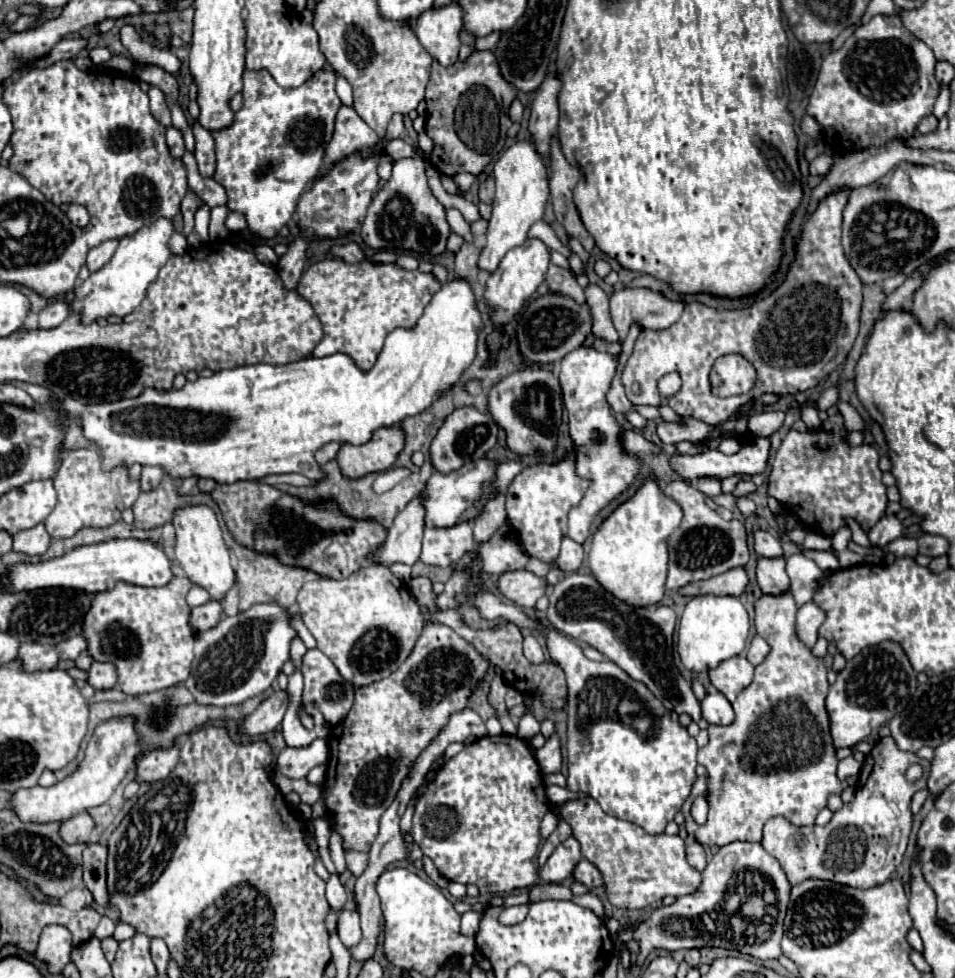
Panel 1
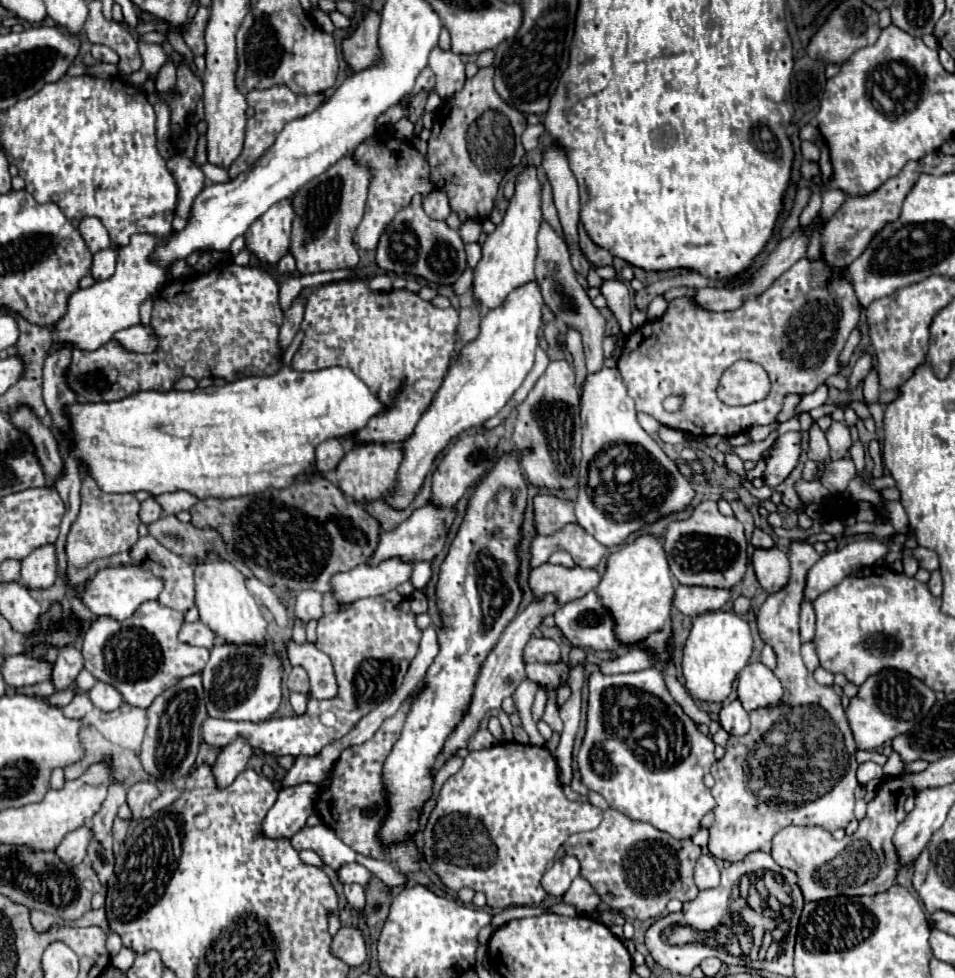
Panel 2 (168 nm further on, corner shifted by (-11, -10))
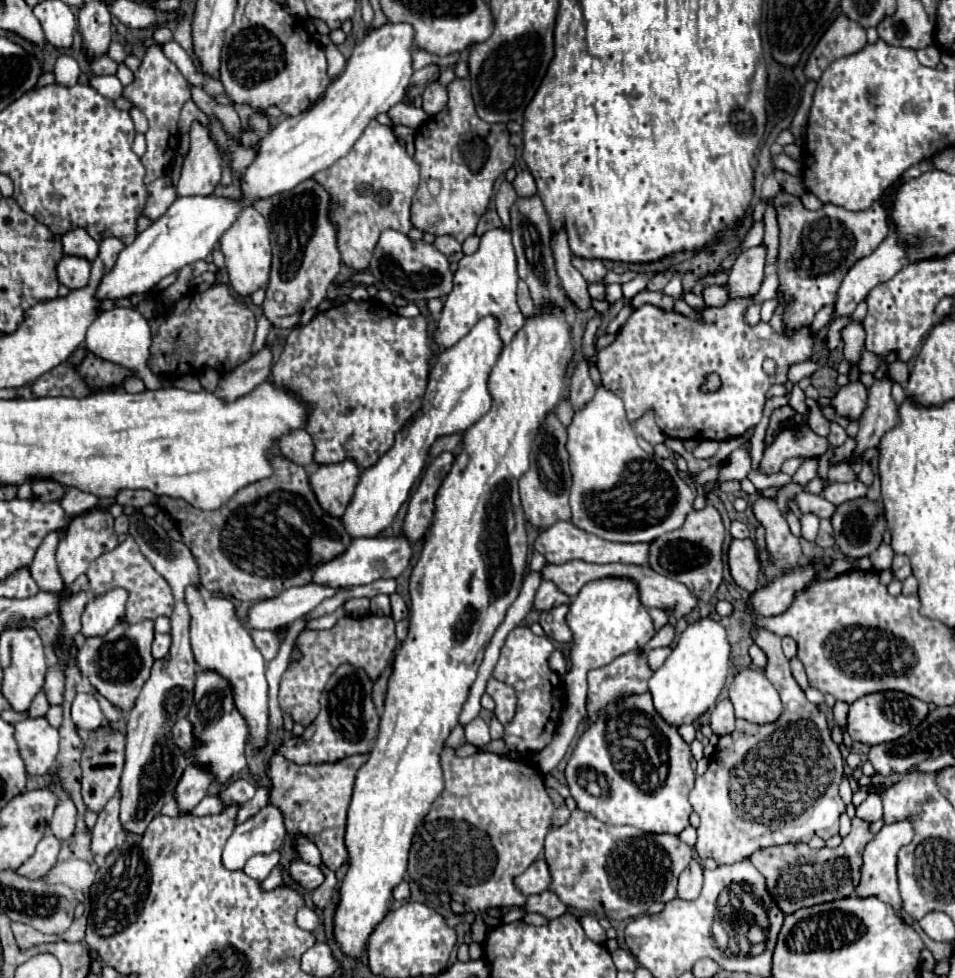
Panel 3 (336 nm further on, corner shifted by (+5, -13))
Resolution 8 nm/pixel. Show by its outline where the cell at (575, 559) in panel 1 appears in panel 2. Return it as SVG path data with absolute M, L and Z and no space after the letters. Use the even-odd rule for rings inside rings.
M566 524L564 528L548 534L536 536L532 542L532 566L540 566L556 550L566 550L576 564L584 568L594 568L606 556L608 548L602 546L592 534L588 534L580 524Z

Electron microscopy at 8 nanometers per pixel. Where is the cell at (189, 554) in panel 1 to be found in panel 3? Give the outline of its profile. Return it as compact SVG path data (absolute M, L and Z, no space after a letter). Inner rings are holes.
M188 585L186 605L190 611L190 643L200 669L212 669L234 685L238 711L246 717L254 747L266 745L268 735L268 683L264 677L264 657L256 649L250 629L238 617L230 597L204 593L202 587Z

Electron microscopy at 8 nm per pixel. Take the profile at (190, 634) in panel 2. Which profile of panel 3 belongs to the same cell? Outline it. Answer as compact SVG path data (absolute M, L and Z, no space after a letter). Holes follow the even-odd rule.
M158 633L154 637L154 643L152 643L152 655L154 655L154 659L162 659L168 653L170 645L172 645L172 635L170 633L164 633L164 635Z

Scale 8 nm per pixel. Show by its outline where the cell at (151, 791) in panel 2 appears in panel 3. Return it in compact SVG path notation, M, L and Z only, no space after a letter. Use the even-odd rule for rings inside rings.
M116 793L106 803L102 813L98 815L96 827L92 829L92 847L90 849L94 855L106 857L118 845L118 837L122 833L118 813L120 813L120 793Z

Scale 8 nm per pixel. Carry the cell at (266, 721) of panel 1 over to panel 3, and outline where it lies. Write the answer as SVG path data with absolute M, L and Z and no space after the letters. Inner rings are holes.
M200 765L186 767L186 771L176 787L176 801L180 803L180 807L184 811L194 809L206 797L212 781L214 781L214 777L212 777L210 769L200 767Z

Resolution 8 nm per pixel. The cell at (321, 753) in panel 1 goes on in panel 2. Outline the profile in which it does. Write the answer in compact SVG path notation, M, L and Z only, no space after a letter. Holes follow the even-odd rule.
M298 784L282 788L278 800L262 820L262 836L266 838L292 838L304 828L308 816L314 812L318 788L314 784Z

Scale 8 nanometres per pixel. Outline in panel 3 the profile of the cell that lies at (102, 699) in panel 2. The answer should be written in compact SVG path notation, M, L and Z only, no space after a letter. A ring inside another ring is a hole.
M78 693L72 703L72 721L82 731L92 731L104 725L104 713L92 693Z

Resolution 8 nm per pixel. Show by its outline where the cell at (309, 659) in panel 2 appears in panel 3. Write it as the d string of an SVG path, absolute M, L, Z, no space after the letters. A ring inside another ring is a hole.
M252 631L252 639L266 661L272 661L278 655L280 637L276 631Z

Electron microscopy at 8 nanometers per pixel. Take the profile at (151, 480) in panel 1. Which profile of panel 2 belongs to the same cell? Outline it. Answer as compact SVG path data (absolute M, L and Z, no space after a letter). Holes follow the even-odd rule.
M150 496L150 498L144 500L142 506L140 506L140 520L148 526L148 524L152 524L152 522L156 522L156 520L160 518L160 512L162 512L160 504Z

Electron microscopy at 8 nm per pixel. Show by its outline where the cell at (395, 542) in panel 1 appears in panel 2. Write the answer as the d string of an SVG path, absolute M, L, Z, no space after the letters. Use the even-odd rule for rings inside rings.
M392 558L388 562L382 562L380 566L360 564L348 572L332 576L332 594L342 604L380 596L394 590L398 584L408 582L410 572L412 564L400 562L400 558Z

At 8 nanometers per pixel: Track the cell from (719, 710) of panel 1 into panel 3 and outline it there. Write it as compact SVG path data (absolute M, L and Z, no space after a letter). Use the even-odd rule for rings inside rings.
M728 699L720 701L714 711L710 713L710 727L714 731L714 735L728 735L732 733L734 729L734 709L732 709L732 703Z

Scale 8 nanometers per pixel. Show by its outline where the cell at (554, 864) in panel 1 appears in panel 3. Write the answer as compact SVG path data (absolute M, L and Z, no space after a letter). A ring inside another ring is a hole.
M544 859L534 861L522 875L514 879L514 885L528 897L528 895L538 895L550 889L552 875L548 869L548 863Z

